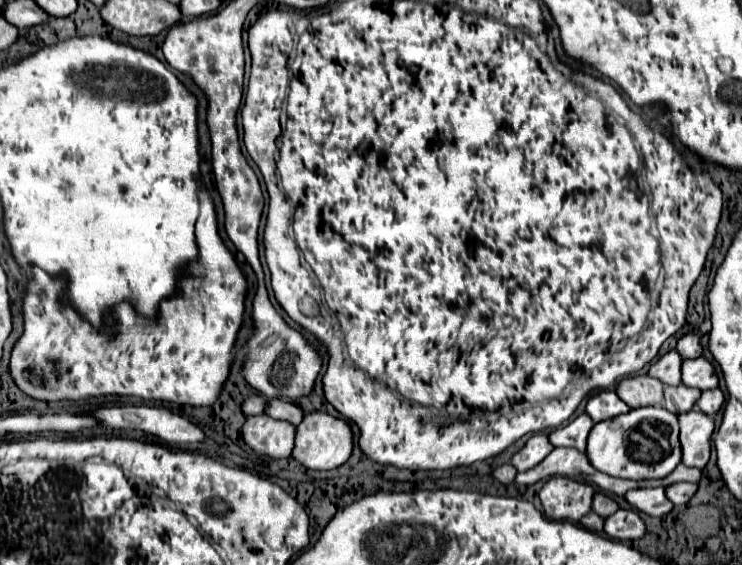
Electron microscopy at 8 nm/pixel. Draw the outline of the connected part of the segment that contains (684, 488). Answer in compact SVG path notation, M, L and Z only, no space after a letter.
M677 482L677 484L665 488L665 496L667 496L673 504L687 504L689 498L695 494L695 490L697 490L697 484Z

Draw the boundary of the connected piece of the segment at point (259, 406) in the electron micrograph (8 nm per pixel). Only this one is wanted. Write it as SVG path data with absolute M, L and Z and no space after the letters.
M253 394L241 402L241 412L245 416L255 416L255 414L263 414L265 406L267 406L267 398L261 394Z

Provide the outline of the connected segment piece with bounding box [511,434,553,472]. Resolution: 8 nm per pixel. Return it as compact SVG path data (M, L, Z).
M533 434L533 436L527 440L527 444L511 458L511 464L513 464L519 472L525 472L525 470L537 466L551 450L553 450L553 446L549 444L547 434Z

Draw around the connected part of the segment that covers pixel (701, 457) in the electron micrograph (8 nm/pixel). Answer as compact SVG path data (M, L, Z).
M689 410L677 414L679 420L679 442L681 442L681 462L685 466L703 468L711 456L711 434L715 430L713 418L701 414L699 410Z

